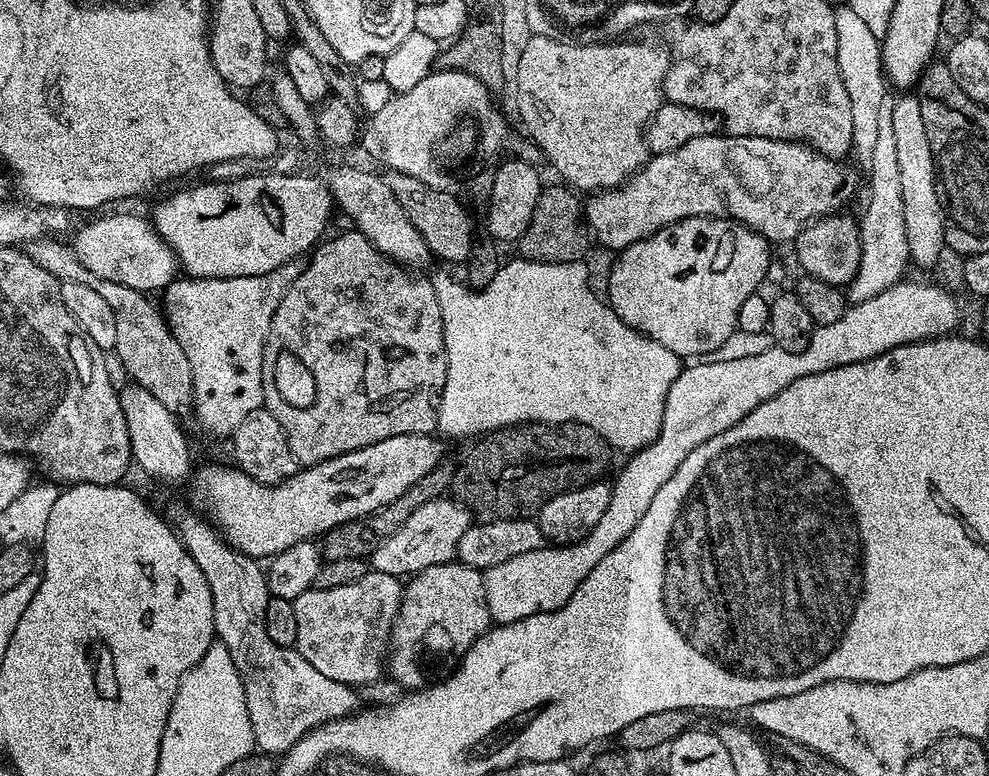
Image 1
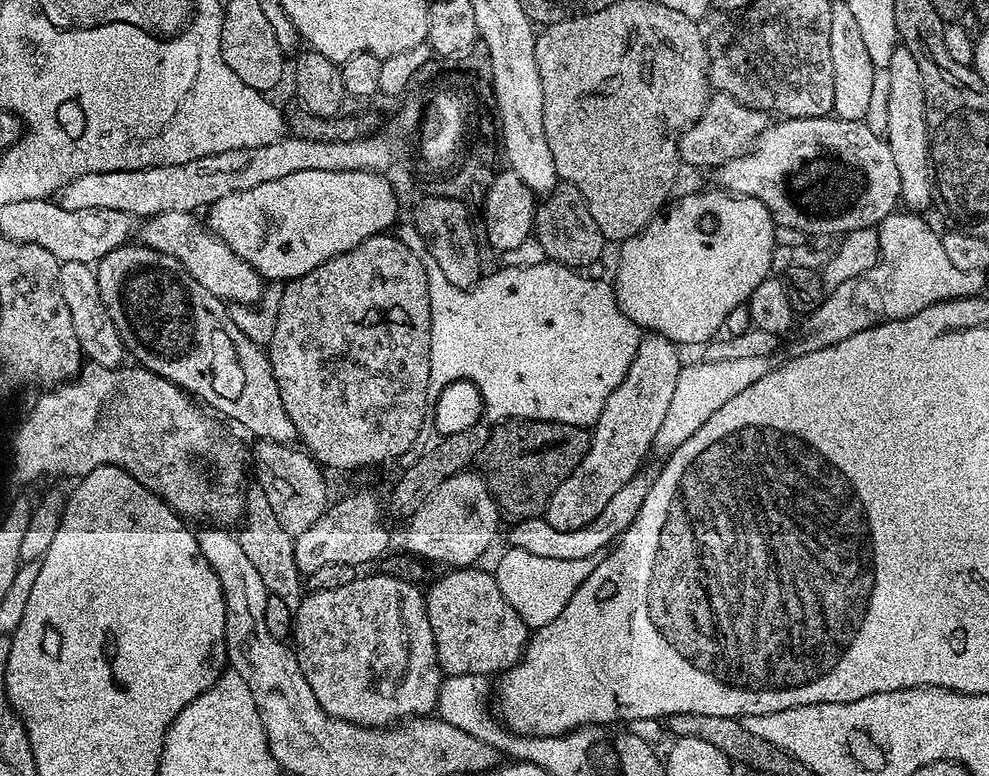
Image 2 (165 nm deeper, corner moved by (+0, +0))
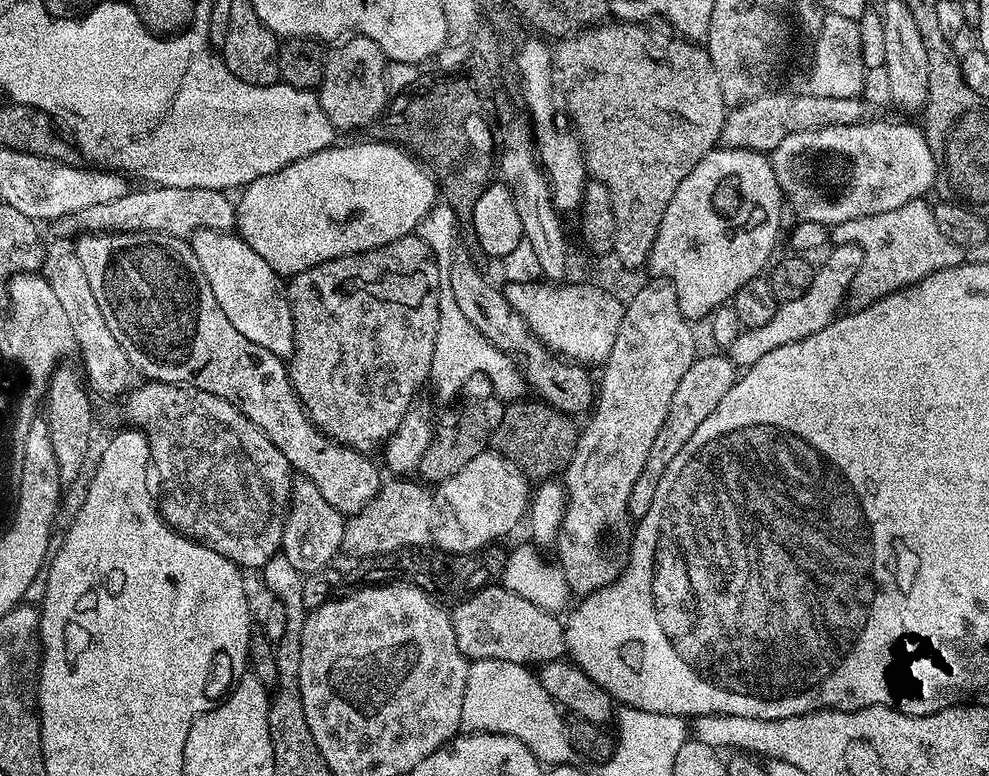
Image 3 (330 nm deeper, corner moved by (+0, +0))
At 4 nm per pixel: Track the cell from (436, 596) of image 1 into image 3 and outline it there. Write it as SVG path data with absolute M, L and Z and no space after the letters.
M497 582L478 590L455 605L450 612L458 648L469 661L501 660L525 666L549 664L565 655L564 624L554 612L547 612L534 602L526 602L514 590Z

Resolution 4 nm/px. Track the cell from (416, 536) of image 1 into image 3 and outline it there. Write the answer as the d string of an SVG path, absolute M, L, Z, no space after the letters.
M486 450L478 458L466 462L454 478L434 488L434 544L441 552L476 552L489 544L499 541L516 523L525 519L530 503L530 481L524 471L514 462L495 450Z

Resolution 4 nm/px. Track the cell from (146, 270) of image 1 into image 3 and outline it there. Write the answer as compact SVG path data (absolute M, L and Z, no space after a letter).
M203 228L192 233L190 243L194 258L198 258L198 266L202 266L210 282L210 290L214 290L214 298L218 298L218 306L222 306L226 318L230 318L238 334L270 350L270 354L281 358L291 357L294 350L294 318L282 277L266 266L266 261L254 254L245 240L232 232Z

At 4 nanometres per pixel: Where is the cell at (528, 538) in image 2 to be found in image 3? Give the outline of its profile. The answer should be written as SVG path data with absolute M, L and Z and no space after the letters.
M716 354L720 356L701 355L682 374L682 382L678 382L678 390L674 390L674 398L670 398L670 410L666 410L666 422L662 422L662 430L658 430L658 438L654 438L654 446L650 446L650 454L646 457L646 466L642 466L642 474L638 474L638 482L634 482L632 497L628 503L628 509L633 517L639 518L650 510L654 502L654 494L658 494L658 482L662 482L662 474L666 474L666 466L690 442L690 434L718 410L718 402L726 398L726 394L736 385L738 369L732 363L727 354Z

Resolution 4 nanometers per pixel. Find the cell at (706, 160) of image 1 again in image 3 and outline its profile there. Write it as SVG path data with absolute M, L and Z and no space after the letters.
M869 119L863 124L854 126L826 126L818 130L802 130L798 134L790 134L778 142L778 146L773 148L770 153L774 178L778 178L783 199L797 212L800 220L810 222L820 222L829 226L838 226L842 222L850 222L854 218L866 218L870 214L886 214L886 210L898 210L898 206L906 206L906 202L927 197L928 191L936 184L936 163L934 154L930 154L930 146L926 142L923 131L912 124L891 124L888 120Z

